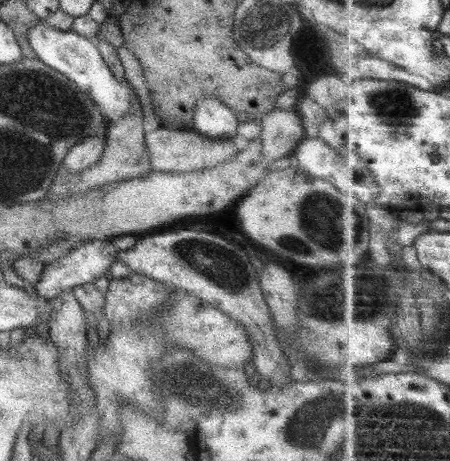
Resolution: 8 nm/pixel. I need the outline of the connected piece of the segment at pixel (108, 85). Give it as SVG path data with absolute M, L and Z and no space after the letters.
M45 21L30 27L28 37L29 45L33 48L33 52L37 54L37 58L45 65L57 69L65 77L69 77L71 81L75 81L79 85L79 89L85 91L99 105L101 113L105 113L105 116L112 118L118 115L118 118L119 116L124 118L125 115L130 114L134 102L141 106L141 99L135 99L135 94L129 88L129 81L125 79L123 82L119 82L111 74L111 68L103 60L93 39L79 35L72 29L69 31L58 30Z

